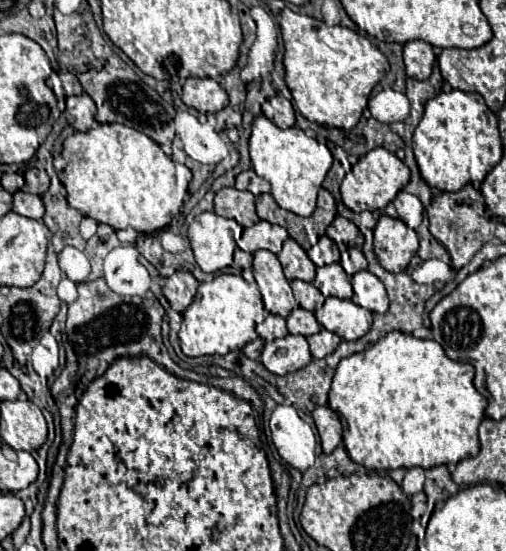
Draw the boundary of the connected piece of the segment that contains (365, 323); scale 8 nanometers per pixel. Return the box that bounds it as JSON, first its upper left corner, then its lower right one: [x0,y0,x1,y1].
[314,297,372,341]

